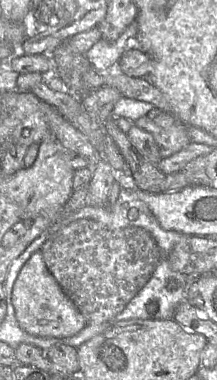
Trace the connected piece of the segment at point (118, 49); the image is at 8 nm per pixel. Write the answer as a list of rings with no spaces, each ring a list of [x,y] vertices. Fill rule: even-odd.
[[[136,21],[128,25],[123,33],[114,42],[100,40],[85,54],[92,68],[97,71],[113,70],[122,54],[132,46],[137,37],[138,26]]]

